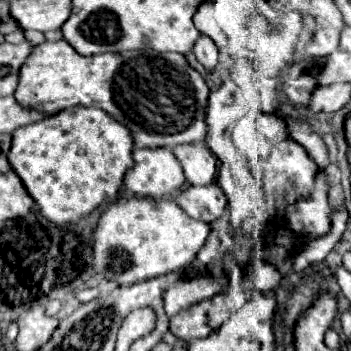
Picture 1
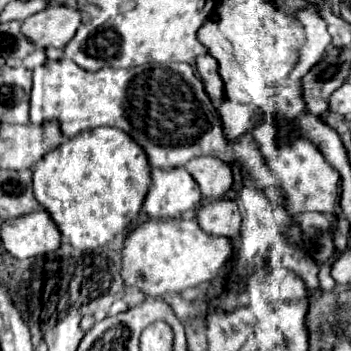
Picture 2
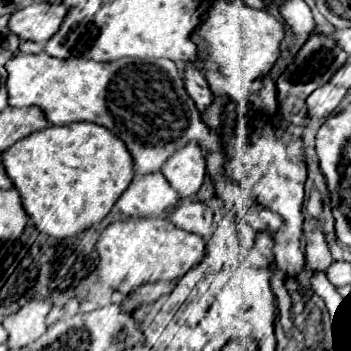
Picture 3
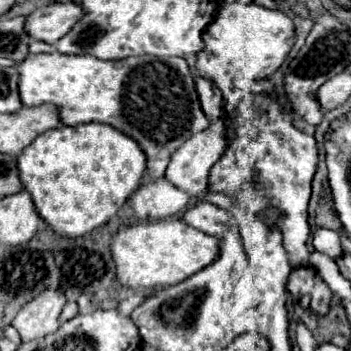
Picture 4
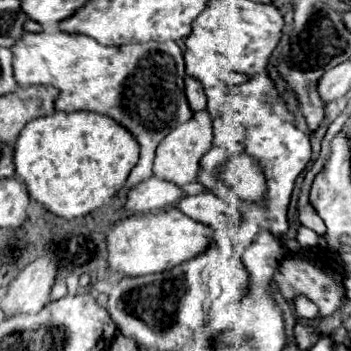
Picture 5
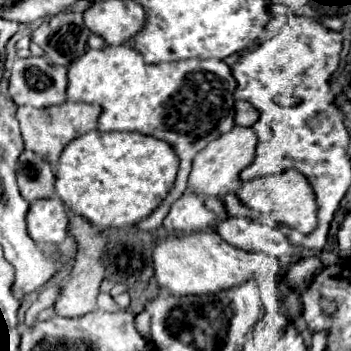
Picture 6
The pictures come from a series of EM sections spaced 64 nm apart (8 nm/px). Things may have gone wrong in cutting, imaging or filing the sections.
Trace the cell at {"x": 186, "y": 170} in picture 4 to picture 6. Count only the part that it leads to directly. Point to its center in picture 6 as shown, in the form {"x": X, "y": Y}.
{"x": 216, "y": 167}

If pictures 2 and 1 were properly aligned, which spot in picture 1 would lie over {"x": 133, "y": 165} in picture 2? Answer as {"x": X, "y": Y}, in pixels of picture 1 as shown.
{"x": 124, "y": 148}

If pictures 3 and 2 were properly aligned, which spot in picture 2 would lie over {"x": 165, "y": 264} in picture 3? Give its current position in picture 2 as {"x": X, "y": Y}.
{"x": 196, "y": 269}

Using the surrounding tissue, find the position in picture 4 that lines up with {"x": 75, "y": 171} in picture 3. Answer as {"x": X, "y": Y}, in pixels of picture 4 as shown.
{"x": 82, "y": 172}

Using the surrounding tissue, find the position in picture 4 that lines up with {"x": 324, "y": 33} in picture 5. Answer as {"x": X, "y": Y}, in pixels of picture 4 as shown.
{"x": 332, "y": 37}

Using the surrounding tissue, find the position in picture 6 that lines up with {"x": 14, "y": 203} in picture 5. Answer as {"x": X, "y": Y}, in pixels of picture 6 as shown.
{"x": 53, "y": 221}

